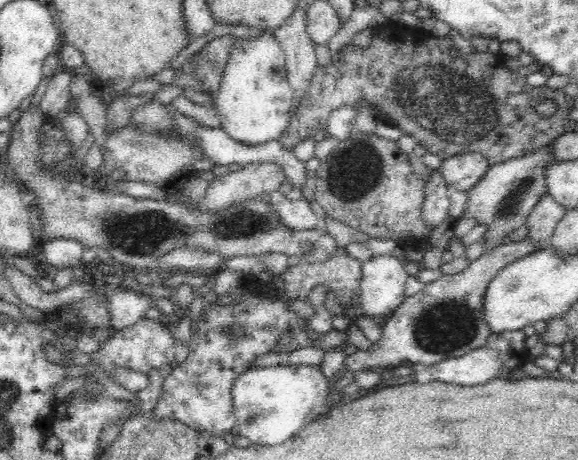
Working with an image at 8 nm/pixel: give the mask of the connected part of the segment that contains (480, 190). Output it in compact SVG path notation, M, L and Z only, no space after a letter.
M547 143L523 157L490 165L482 179L466 191L466 209L462 217L471 217L476 219L478 224L487 226L482 238L486 241L487 250L503 243L505 237L523 226L535 204L548 192L544 169L557 160L552 155L550 145L551 143Z

